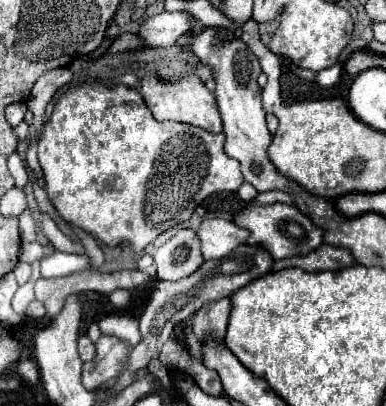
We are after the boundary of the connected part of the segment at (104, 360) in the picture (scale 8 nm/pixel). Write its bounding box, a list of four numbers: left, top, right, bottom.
[82,336,132,390]

